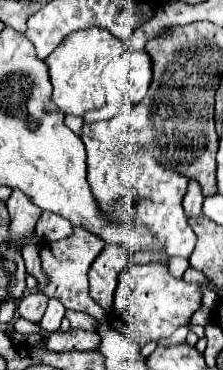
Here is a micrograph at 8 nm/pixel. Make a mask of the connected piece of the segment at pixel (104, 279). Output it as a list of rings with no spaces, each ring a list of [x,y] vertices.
[[[106,245],[102,249],[102,253],[90,265],[90,271],[88,271],[90,295],[108,313],[112,311],[110,297],[114,295],[114,289],[118,283],[118,273],[122,269],[126,269],[128,263],[130,263],[130,255],[126,253],[126,249],[122,249],[118,245]]]

